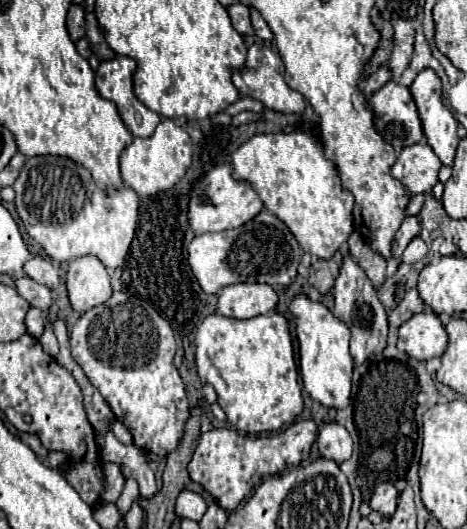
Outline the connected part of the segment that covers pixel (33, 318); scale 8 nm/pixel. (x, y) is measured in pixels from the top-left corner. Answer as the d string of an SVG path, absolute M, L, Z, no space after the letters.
M31 308L31 310L27 312L27 318L25 318L27 334L31 334L33 338L39 338L39 334L43 334L43 324L45 324L43 312L41 312L41 310L35 310L35 308Z

